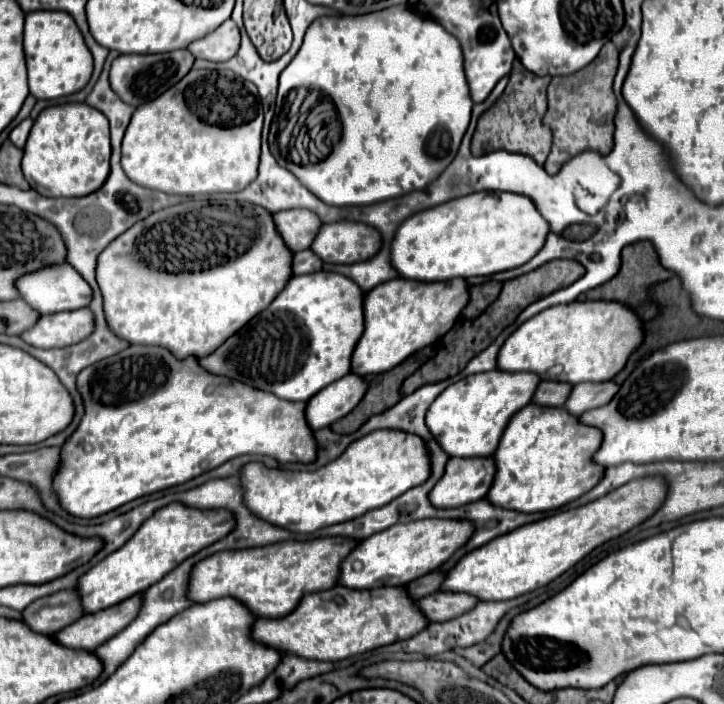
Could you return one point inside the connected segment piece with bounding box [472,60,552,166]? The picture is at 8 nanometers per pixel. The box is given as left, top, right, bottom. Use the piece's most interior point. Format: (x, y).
(513, 123)

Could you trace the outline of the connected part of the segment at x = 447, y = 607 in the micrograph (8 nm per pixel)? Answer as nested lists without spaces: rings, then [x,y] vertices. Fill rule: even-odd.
[[[434,592],[418,600],[420,610],[430,618],[430,622],[444,622],[456,616],[462,616],[470,608],[474,608],[478,600],[474,596],[466,596],[466,592]]]

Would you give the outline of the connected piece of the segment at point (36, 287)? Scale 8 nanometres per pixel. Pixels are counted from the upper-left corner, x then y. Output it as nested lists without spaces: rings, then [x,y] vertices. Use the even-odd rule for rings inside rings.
[[[58,264],[58,266],[48,266],[38,272],[26,274],[16,282],[22,298],[36,308],[40,314],[54,314],[54,312],[64,312],[64,310],[78,310],[86,308],[92,302],[92,288],[88,282],[70,266],[70,264]]]

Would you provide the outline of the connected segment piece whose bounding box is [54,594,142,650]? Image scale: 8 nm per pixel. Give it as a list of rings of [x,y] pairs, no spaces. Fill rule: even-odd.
[[[134,594],[116,606],[104,608],[102,612],[86,614],[68,628],[56,632],[54,640],[70,648],[94,650],[112,636],[116,636],[122,628],[126,628],[138,616],[140,604],[142,604],[142,594]]]

